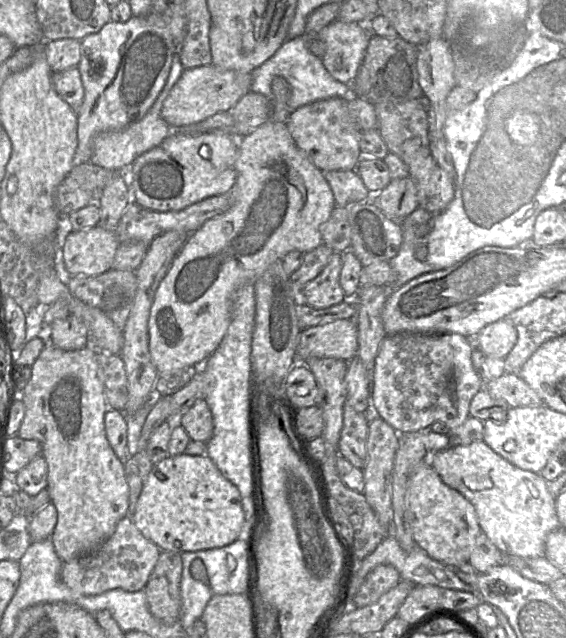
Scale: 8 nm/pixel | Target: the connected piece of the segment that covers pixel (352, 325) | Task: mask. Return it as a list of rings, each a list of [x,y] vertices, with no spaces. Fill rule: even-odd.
[[[357,310],[355,317],[340,319],[324,325],[308,327],[301,330],[296,349],[297,362],[304,363],[309,358],[336,358],[349,361],[357,355],[358,326]]]

